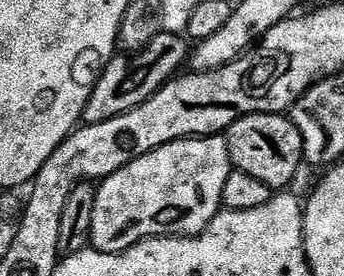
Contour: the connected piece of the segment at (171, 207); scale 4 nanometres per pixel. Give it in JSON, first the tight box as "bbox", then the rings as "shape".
{"bbox":[90,137,232,253],"shape":[[[188,137],[142,155],[98,184],[90,246],[118,253],[152,237],[201,235],[223,207],[225,181],[232,169],[223,137]]]}

